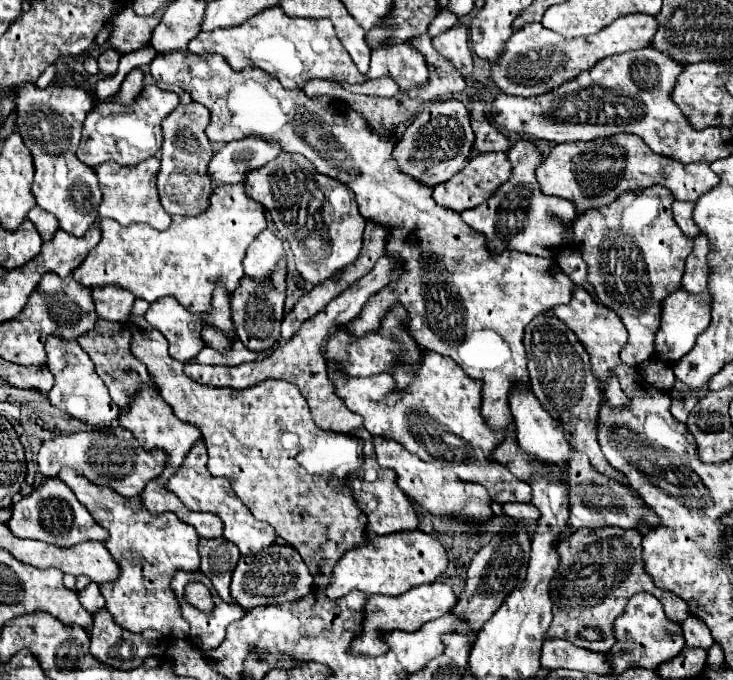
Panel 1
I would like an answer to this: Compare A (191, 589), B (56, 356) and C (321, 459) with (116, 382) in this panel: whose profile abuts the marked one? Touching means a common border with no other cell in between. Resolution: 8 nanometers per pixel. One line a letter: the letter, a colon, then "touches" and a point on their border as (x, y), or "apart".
A: apart
B: touches (99, 376)
C: touches (135, 355)

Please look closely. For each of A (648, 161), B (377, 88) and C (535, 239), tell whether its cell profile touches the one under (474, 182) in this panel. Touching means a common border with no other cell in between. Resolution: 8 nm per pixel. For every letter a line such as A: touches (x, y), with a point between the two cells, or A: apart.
A: apart
B: apart
C: touches (498, 188)

